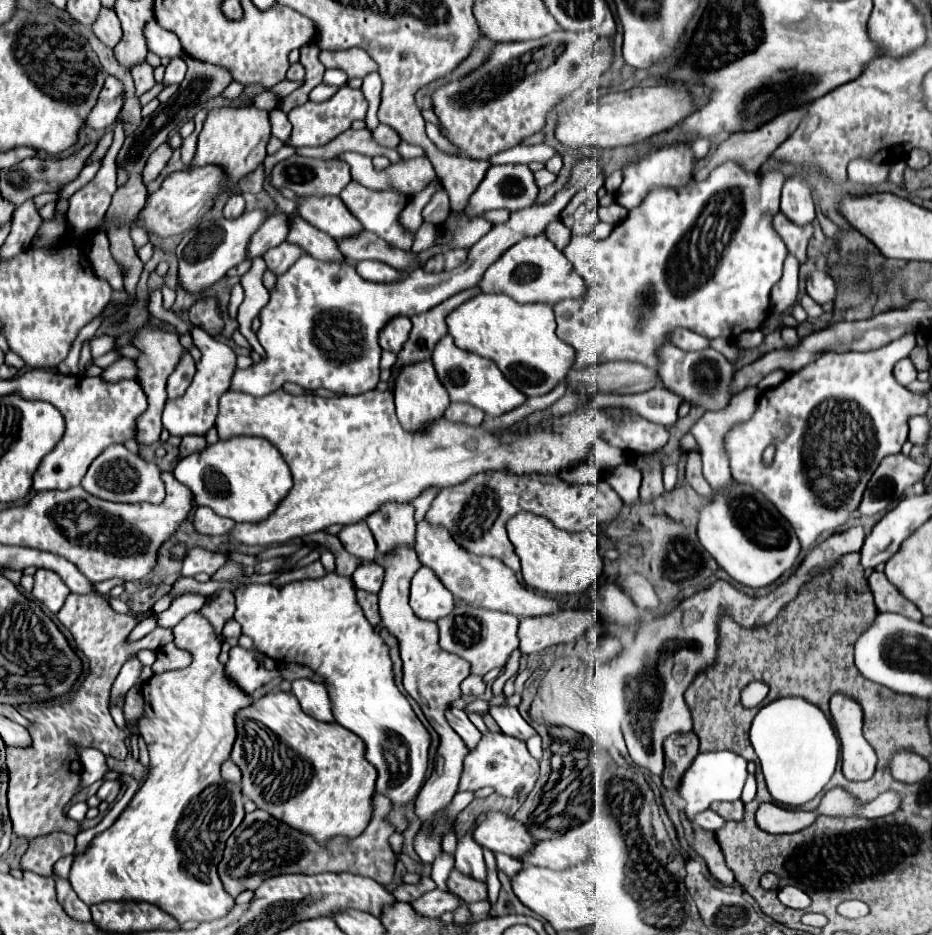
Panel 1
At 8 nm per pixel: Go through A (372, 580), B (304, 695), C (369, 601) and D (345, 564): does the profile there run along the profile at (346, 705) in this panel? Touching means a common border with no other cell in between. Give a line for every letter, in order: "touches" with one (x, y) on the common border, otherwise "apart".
A: touches (354, 583)
B: touches (329, 699)
C: touches (362, 610)
D: touches (342, 575)

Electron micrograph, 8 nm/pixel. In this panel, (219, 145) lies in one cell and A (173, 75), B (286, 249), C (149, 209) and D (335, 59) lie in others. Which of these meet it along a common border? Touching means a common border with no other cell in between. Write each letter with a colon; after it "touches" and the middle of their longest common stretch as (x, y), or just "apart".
A: apart
B: apart
C: touches (217, 164)
D: apart

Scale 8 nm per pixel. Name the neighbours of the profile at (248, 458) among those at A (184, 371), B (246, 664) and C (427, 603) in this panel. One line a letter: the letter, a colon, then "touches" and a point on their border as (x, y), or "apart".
A: apart
B: apart
C: apart

